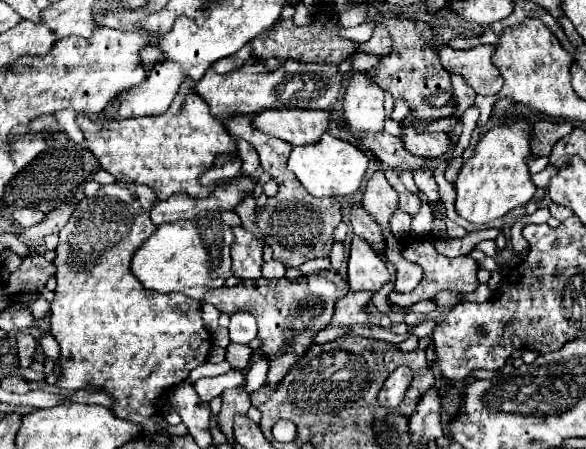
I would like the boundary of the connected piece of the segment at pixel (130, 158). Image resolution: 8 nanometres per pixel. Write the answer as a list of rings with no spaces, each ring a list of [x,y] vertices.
[[[186,81],[170,109],[156,117],[136,117],[124,121],[110,121],[98,127],[92,119],[78,115],[78,127],[84,133],[88,149],[96,155],[100,165],[122,183],[140,183],[154,189],[160,201],[184,191],[192,197],[208,197],[212,185],[200,185],[200,175],[214,167],[220,153],[236,155],[236,141],[228,135],[224,125],[212,117],[204,99],[194,93],[192,81]]]

